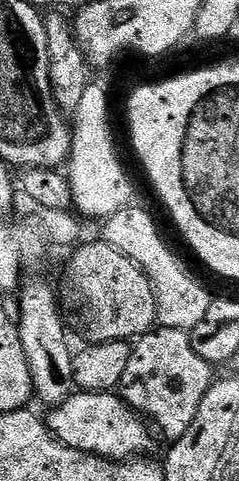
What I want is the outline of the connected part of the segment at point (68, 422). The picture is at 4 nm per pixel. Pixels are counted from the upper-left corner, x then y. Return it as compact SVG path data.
M77 389L62 403L50 406L48 411L47 426L49 432L63 445L67 445L71 449L79 449L88 455L98 455L100 459L124 461L144 456L153 447L154 432L151 430L150 424L136 411L130 409L120 394L113 391L82 391Z

